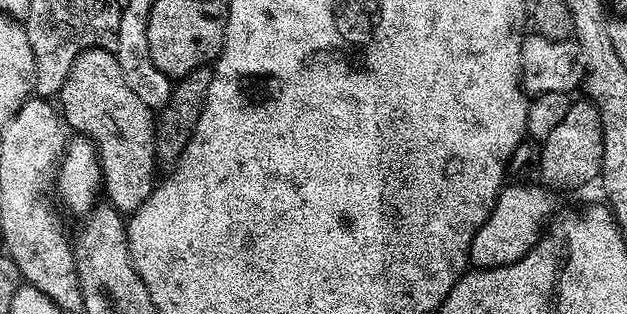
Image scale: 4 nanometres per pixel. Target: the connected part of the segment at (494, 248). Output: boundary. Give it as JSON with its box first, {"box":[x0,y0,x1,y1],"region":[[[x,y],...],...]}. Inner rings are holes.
{"box":[469,183,556,269],"region":[[[512,183],[501,189],[496,206],[486,223],[482,223],[478,235],[474,235],[474,243],[470,243],[469,262],[478,269],[493,269],[522,259],[538,244],[546,222],[553,216],[556,201],[552,196],[553,190],[540,183]]]}

